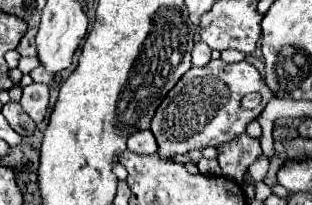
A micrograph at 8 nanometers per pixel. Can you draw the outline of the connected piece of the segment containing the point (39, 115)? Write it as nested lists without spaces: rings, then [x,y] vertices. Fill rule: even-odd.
[[[31,84],[31,86],[25,86],[19,104],[29,114],[29,118],[35,124],[39,124],[45,118],[45,112],[47,112],[49,86],[47,84]]]

